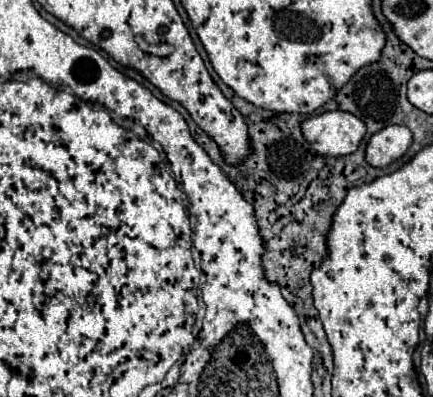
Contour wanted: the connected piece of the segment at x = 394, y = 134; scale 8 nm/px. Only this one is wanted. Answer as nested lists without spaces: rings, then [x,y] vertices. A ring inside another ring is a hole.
[[[389,125],[375,133],[367,145],[365,159],[371,167],[385,167],[401,159],[411,145],[411,131],[403,125]]]

